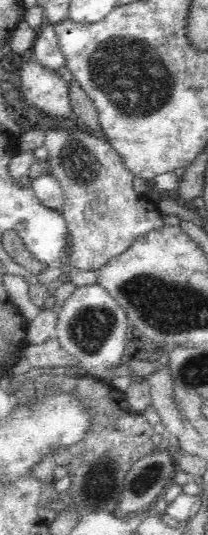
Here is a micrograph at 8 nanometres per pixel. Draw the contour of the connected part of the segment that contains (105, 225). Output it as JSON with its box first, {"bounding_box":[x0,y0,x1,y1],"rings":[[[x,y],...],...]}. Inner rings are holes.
{"bounding_box":[44,127,164,272],"rings":[[[53,127],[47,131],[44,146],[48,149],[48,172],[59,180],[64,193],[64,203],[59,212],[63,214],[69,228],[67,263],[71,267],[95,272],[111,256],[121,255],[126,248],[131,247],[141,235],[163,227],[164,214],[156,201],[133,190],[135,175],[125,169],[121,157],[118,157],[105,139],[87,135],[83,131]]]}

